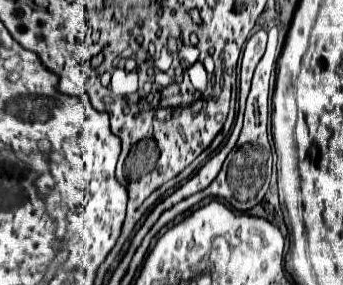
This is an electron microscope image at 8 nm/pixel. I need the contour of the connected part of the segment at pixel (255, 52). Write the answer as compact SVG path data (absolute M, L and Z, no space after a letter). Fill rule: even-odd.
M259 30L255 32L247 46L245 46L245 52L243 52L243 64L241 64L241 88L239 88L239 100L243 104L243 100L247 98L249 94L249 88L251 88L251 78L253 78L253 70L255 66L259 64L259 60L263 58L263 52L265 52L265 44L267 44L267 32L265 30Z

